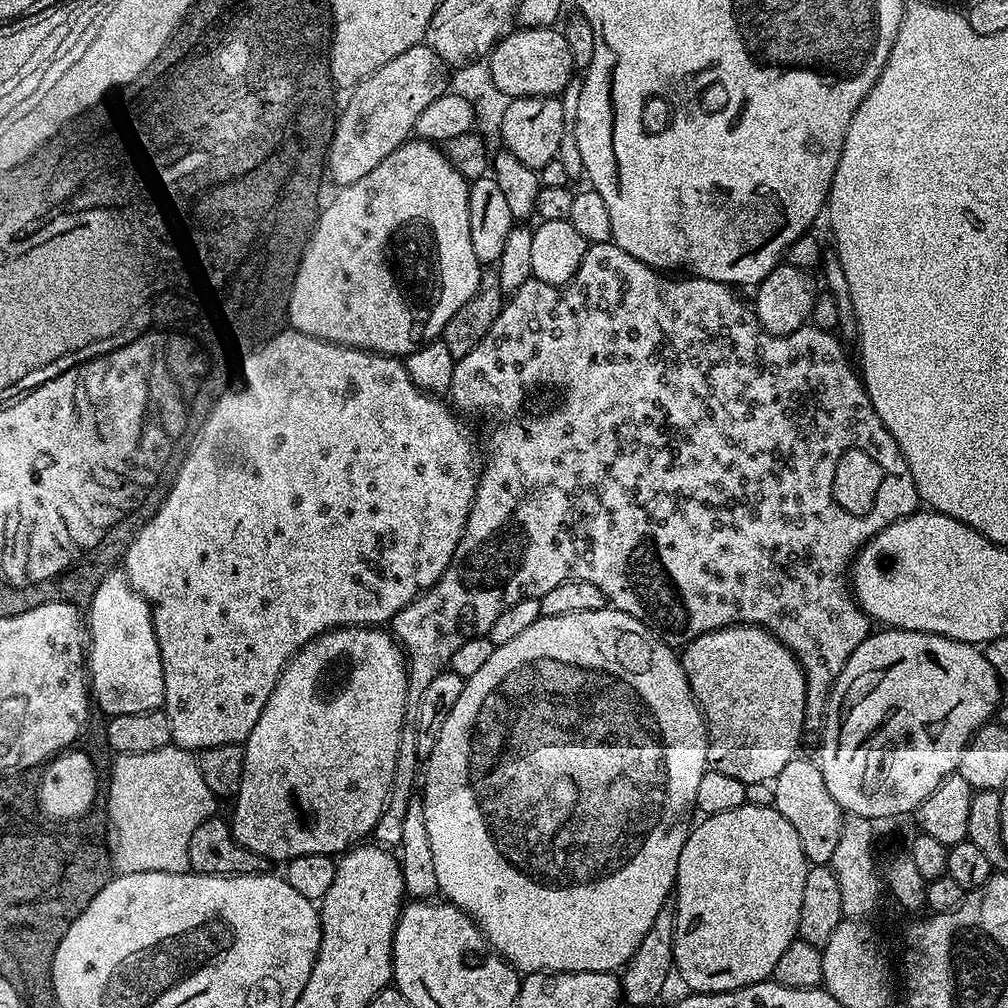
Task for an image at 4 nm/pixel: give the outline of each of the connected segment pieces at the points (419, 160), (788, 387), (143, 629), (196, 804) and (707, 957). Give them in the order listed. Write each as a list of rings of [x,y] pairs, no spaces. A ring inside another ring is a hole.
[[[412,138],[395,148],[387,158],[366,178],[358,178],[348,188],[341,189],[336,201],[321,211],[308,246],[304,249],[304,257],[300,260],[300,273],[296,275],[296,287],[288,303],[288,311],[294,315],[301,332],[309,336],[317,336],[329,344],[342,344],[346,348],[360,348],[362,351],[380,353],[383,356],[407,358],[417,352],[423,344],[437,339],[443,333],[446,322],[470,302],[470,298],[480,288],[482,265],[474,254],[474,245],[470,242],[470,206],[469,181],[455,168],[455,164],[435,143],[422,138]]]
[[[589,244],[582,258],[582,266],[578,266],[574,279],[563,285],[561,292],[564,293],[561,296],[556,293],[559,292],[557,285],[535,278],[527,280],[517,292],[507,297],[486,338],[482,338],[482,342],[478,342],[470,354],[453,363],[451,403],[472,416],[500,421],[488,436],[488,457],[484,460],[484,469],[479,469],[476,493],[452,561],[431,588],[417,596],[394,618],[395,635],[406,653],[408,705],[402,738],[398,742],[392,790],[374,829],[375,843],[396,846],[402,838],[402,818],[406,818],[406,810],[414,798],[415,792],[412,791],[415,788],[417,791],[418,773],[422,768],[417,745],[418,706],[422,706],[426,686],[430,686],[430,682],[434,682],[434,678],[438,678],[438,674],[451,665],[454,650],[458,650],[462,642],[475,636],[487,636],[490,626],[494,626],[494,621],[502,615],[502,610],[510,610],[510,606],[522,599],[542,597],[546,590],[554,590],[554,586],[567,580],[594,582],[611,607],[630,614],[630,618],[638,618],[638,622],[645,624],[663,644],[673,650],[683,649],[694,638],[716,632],[719,628],[763,628],[781,640],[802,666],[808,680],[808,705],[804,715],[804,727],[808,730],[816,730],[823,725],[828,695],[842,666],[846,666],[852,651],[873,631],[873,621],[862,611],[852,594],[850,569],[860,549],[886,526],[917,511],[921,498],[898,442],[874,410],[864,389],[863,379],[840,345],[841,337],[836,332],[827,332],[815,326],[805,326],[785,336],[769,336],[762,331],[755,311],[749,305],[747,308],[732,293],[735,291],[729,285],[701,276],[680,278],[684,280],[667,280],[664,276],[667,275],[634,258],[634,254],[626,254],[626,250],[616,244]],[[539,384],[545,384],[548,388],[564,388],[560,405],[545,416],[516,416],[528,392],[534,391]]]
[[[109,574],[96,584],[96,608],[92,608],[90,637],[90,692],[109,717],[118,714],[155,712],[164,703],[164,675],[162,658],[158,654],[157,638],[152,625],[152,610],[143,595],[140,596],[117,574]]]
[[[168,745],[162,750],[151,751],[147,754],[122,754],[115,755],[115,762],[112,768],[112,776],[110,778],[110,786],[106,788],[106,797],[104,803],[108,808],[108,826],[118,832],[114,831],[112,834],[112,842],[114,842],[114,858],[118,868],[122,870],[136,870],[138,873],[148,872],[162,872],[162,873],[182,873],[189,871],[189,856],[188,846],[190,846],[190,838],[194,834],[194,830],[200,826],[205,820],[213,817],[215,813],[214,806],[218,804],[216,797],[213,795],[209,786],[206,785],[206,780],[203,778],[197,757],[185,748],[179,748],[176,745]]]
[[[750,803],[738,806],[738,810],[726,810],[726,814],[704,816],[701,824],[697,823],[686,838],[686,846],[682,846],[682,854],[678,858],[676,871],[676,929],[674,930],[674,954],[672,963],[675,975],[680,975],[682,983],[688,987],[689,993],[698,992],[733,992],[751,984],[763,984],[771,977],[774,966],[778,966],[778,958],[786,954],[786,950],[798,939],[800,930],[800,911],[802,910],[802,890],[806,886],[806,874],[810,867],[806,854],[802,850],[802,842],[798,838],[798,830],[778,814],[775,806],[756,806]]]

